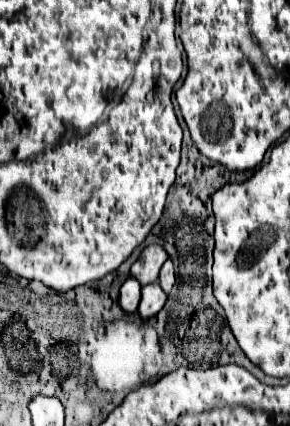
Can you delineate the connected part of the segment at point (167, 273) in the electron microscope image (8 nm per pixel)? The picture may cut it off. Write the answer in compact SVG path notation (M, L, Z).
M167 259L167 261L163 263L163 267L161 267L159 285L161 285L161 289L163 289L165 293L169 293L171 287L173 287L173 283L175 283L175 271L173 271L173 263L171 263L171 259Z

